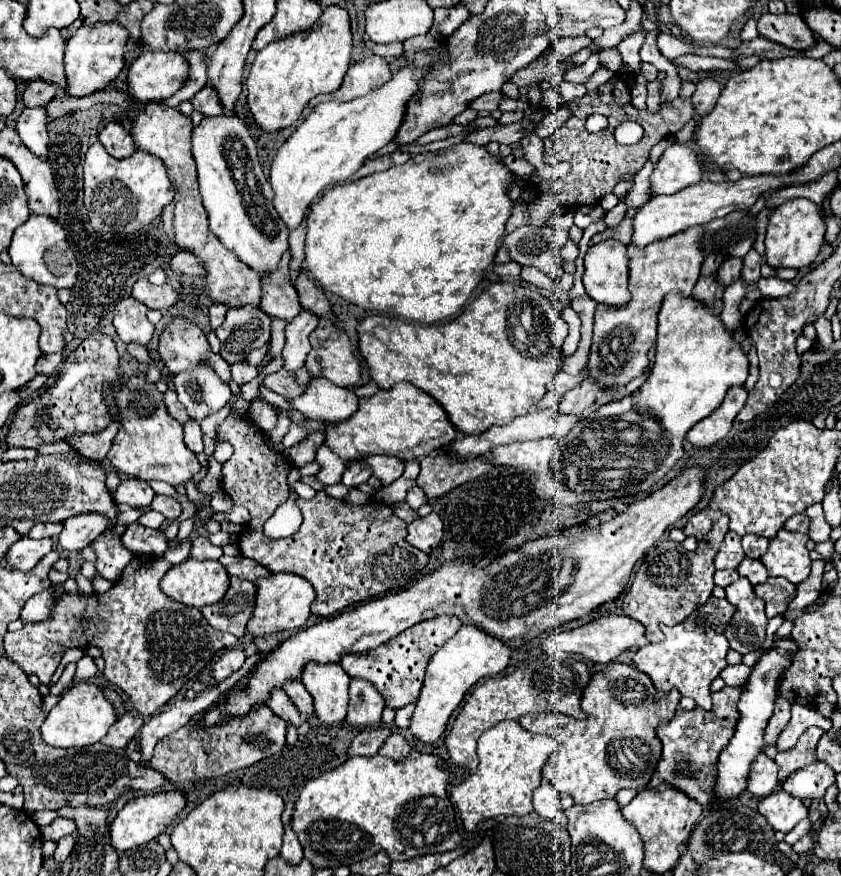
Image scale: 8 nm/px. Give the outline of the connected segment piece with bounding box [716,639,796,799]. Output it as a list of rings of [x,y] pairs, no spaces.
[[[780,639],[774,643],[776,645],[770,651],[766,651],[760,657],[760,661],[752,667],[752,675],[746,681],[746,691],[740,697],[740,703],[738,703],[740,719],[736,725],[736,735],[730,739],[728,747],[724,747],[724,751],[720,753],[720,761],[718,761],[718,777],[716,777],[716,797],[718,799],[730,799],[746,791],[746,785],[748,785],[746,779],[750,773],[750,765],[764,745],[764,729],[774,711],[778,681],[784,669],[790,665],[792,655],[796,653],[796,643],[792,643],[792,639]]]

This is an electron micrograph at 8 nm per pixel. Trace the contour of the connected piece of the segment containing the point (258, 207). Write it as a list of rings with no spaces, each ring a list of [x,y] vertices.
[[[230,113],[230,115],[218,115],[218,117],[204,117],[198,127],[192,131],[192,155],[198,167],[198,183],[200,183],[200,195],[202,205],[208,213],[210,231],[228,247],[232,249],[240,261],[248,263],[258,275],[270,273],[280,263],[282,253],[288,249],[288,227],[284,227],[280,215],[274,209],[272,203],[272,187],[268,179],[262,173],[262,165],[258,161],[256,143],[250,137],[250,131],[246,123]]]

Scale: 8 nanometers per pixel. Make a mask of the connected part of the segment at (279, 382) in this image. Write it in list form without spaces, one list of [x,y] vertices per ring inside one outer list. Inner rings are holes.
[[[304,367],[300,371],[296,371],[296,375],[284,375],[284,369],[280,369],[280,371],[264,377],[264,385],[286,399],[294,399],[294,397],[302,395],[308,381],[310,381],[310,373]]]

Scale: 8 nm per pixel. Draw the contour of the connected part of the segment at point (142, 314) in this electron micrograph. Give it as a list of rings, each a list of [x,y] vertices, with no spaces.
[[[128,297],[116,305],[114,311],[114,327],[118,337],[124,343],[140,343],[146,345],[154,335],[154,325],[146,319],[146,307],[136,299]]]

